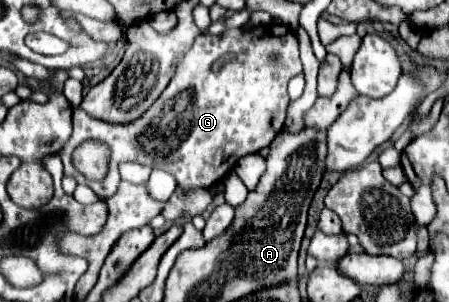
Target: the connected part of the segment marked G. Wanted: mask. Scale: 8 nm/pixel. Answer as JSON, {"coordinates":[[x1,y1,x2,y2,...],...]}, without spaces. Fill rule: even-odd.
{"coordinates":[[283,24,253,26,253,30,233,28,221,36,199,34,165,92,133,124,109,124,89,116,81,108,73,108,73,134,59,154,65,174,73,176,79,184,87,184,99,198,109,198,119,186,117,166,137,160,167,170,175,176,177,186,187,192,193,188,211,188,233,170,237,158,269,146,277,132,283,130,289,106,287,84,301,72,297,36],[229,52,235,54,235,60,213,72,213,62],[89,138,101,140,111,148,109,174,101,182,83,178,71,164,73,150]]}

